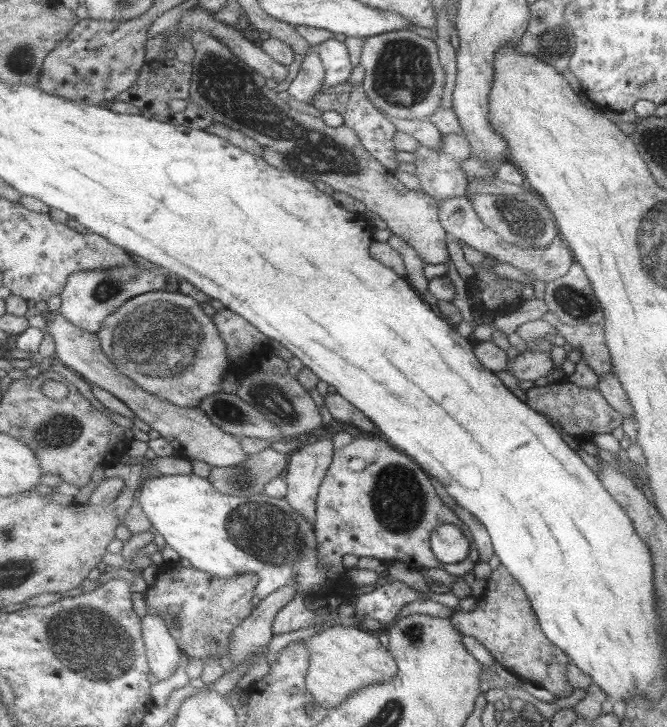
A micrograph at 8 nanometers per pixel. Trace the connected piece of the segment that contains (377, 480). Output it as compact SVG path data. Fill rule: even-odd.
M362 434L357 436L350 446L336 452L334 463L322 485L317 504L317 521L314 524L317 529L319 559L329 574L335 572L346 574L348 571L344 566L346 554L355 554L358 557L372 556L380 561L400 560L418 570L422 567L443 568L457 578L474 572L474 568L482 561L479 547L474 548L470 556L458 564L442 562L436 556L432 544L433 532L444 523L457 524L460 528L465 524L460 515L444 502L433 483L432 476L422 468L422 465L416 462L415 458L397 450L390 441L383 440L379 436ZM356 458L366 461L367 465L363 471L352 470L350 464Z

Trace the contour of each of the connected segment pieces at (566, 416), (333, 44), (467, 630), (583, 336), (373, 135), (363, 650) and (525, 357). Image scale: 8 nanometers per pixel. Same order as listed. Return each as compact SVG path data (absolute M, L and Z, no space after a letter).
M567 379L561 382L549 382L547 386L535 386L527 391L527 403L538 412L544 412L548 418L558 422L562 430L577 440L592 438L595 434L611 433L621 426L624 417L614 410L602 396L599 389L578 387Z
M333 38L318 47L327 66L326 90L332 86L348 82L354 74L354 60L352 60L352 52L350 52L348 44Z
M502 564L488 578L488 591L479 599L474 611L459 610L454 614L455 625L465 634L479 638L496 659L511 671L536 687L550 691L556 698L572 694L572 684L566 678L568 656L563 649L548 640L524 585Z
M548 311L541 320L549 322L553 331L564 336L566 342L574 350L581 352L581 359L594 370L597 375L614 372L611 354L605 339L605 328L596 324L577 324L570 326L560 321L556 315Z
M360 86L350 95L350 100L345 103L340 100L340 93L320 93L314 99L313 105L323 112L336 110L344 116L345 123L356 129L356 132L363 137L363 143L366 148L392 172L400 171L400 160L398 160L398 151L395 141L395 135L399 131L397 124L385 113Z
M341 622L330 628L320 631L306 641L310 652L312 652L310 676L308 676L308 688L316 696L319 704L330 710L343 706L352 695L358 691L378 683L388 683L394 681L399 676L399 662L393 656L390 648L386 648L376 634L370 632L370 625L352 626L344 625Z
M526 349L515 360L511 361L510 372L523 380L538 380L548 376L554 370L550 354L544 351Z

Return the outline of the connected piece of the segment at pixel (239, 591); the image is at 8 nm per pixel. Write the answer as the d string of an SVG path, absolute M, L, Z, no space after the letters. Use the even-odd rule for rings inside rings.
M174 562L158 570L157 581L153 586L148 586L145 597L148 612L155 612L166 621L185 655L200 659L230 657L236 629L251 618L257 607L254 606L254 598L258 584L260 575L256 573L219 577ZM209 636L217 636L219 642L216 645L210 644Z

